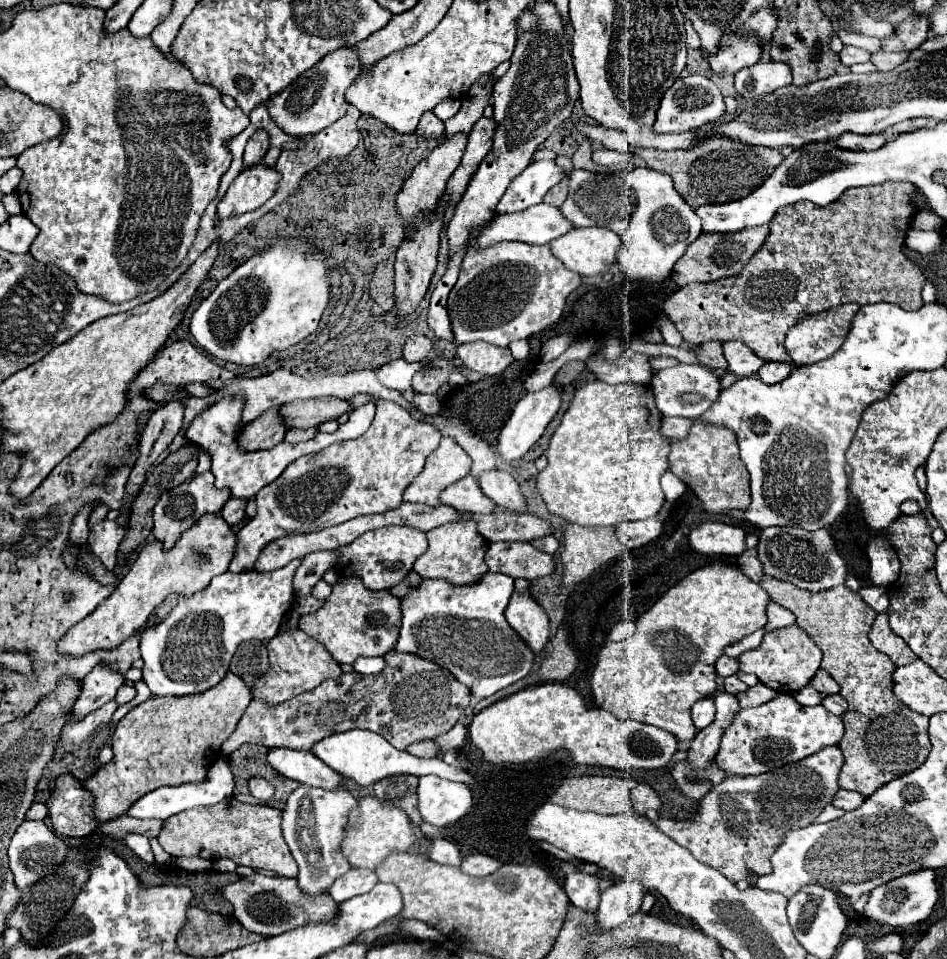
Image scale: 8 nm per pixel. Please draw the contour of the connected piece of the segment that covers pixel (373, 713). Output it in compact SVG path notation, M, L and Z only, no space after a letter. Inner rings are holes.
M392 649L384 655L384 661L386 661L386 667L380 673L374 673L374 675L362 675L356 671L342 673L340 679L326 679L316 689L300 693L298 697L278 705L276 711L268 711L268 707L262 701L252 701L246 713L242 715L238 729L226 739L226 745L222 745L222 755L234 753L244 743L258 743L268 749L274 749L274 747L312 749L312 745L318 743L320 739L332 733L342 733L350 729L368 729L368 731L380 733L384 739L388 739L390 745L404 751L414 741L434 739L450 731L454 723L462 717L464 709L468 707L470 691L462 683L458 683L448 669L442 669L434 661L422 659L414 653L398 653Z

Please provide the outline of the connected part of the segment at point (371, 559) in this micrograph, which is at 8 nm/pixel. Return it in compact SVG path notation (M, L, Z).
M396 525L380 527L374 531L366 531L362 537L354 539L350 545L338 549L334 571L340 577L358 577L370 591L388 591L410 573L414 561L422 553L426 553L426 549L428 549L426 535L418 529L396 527Z

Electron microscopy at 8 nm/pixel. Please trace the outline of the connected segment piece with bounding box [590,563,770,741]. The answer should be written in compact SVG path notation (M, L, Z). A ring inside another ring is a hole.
M712 563L708 567L702 567L690 575L686 575L678 585L674 585L672 589L668 589L652 609L648 609L644 615L640 615L640 619L636 621L636 633L624 641L618 641L618 643L606 643L600 653L598 653L598 659L596 659L596 667L594 667L594 673L592 673L592 679L590 679L590 689L594 693L594 701L600 709L606 709L610 713L614 713L618 719L626 721L626 719L634 719L634 721L640 721L640 723L646 723L646 725L654 725L654 727L660 727L664 731L670 731L678 741L692 741L694 735L698 733L698 729L694 727L692 719L690 719L690 707L698 701L698 699L704 699L708 695L712 695L716 691L716 671L714 671L714 663L716 659L722 655L722 649L738 639L742 639L744 635L748 633L754 633L756 629L762 629L766 625L766 603L768 603L768 593L754 581L750 581L736 565L724 565L724 563Z

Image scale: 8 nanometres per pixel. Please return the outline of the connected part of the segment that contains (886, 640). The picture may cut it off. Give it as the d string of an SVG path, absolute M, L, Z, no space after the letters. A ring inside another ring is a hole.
M886 613L876 615L876 621L874 621L868 637L870 637L872 645L874 645L878 651L886 653L896 667L910 665L912 661L918 659L918 657L914 657L914 653L910 653L910 647L908 647L896 633L892 633L892 629L890 629L890 625L888 625Z

